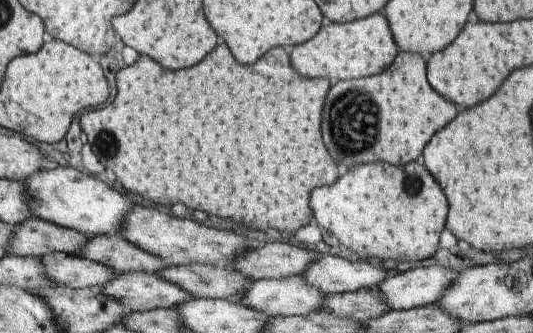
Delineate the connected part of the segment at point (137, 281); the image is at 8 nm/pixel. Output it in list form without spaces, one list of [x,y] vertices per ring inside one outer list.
[[[138,271],[117,273],[113,281],[108,281],[98,291],[113,297],[130,312],[168,309],[193,298],[188,291],[182,291],[178,285],[158,275]]]

